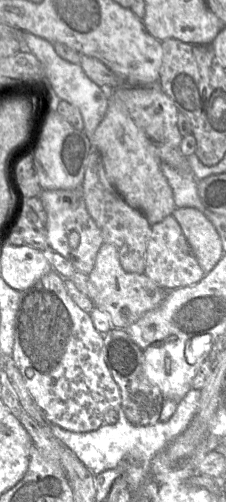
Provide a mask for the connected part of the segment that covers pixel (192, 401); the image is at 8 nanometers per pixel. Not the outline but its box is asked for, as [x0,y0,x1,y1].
[48,389,200,475]

